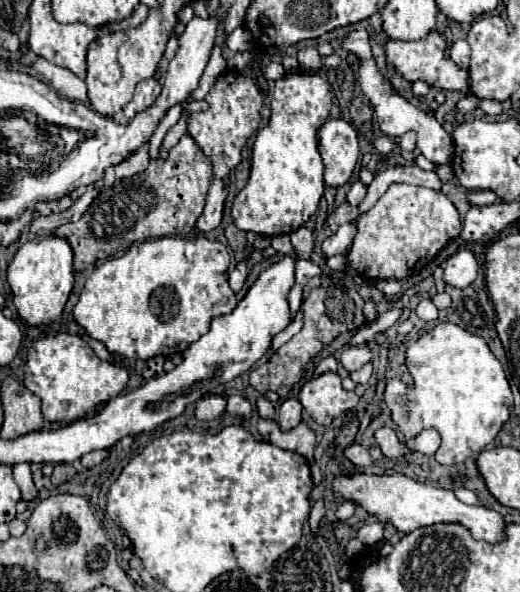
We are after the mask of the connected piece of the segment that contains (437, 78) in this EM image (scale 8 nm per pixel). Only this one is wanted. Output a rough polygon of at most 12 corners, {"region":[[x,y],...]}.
{"region":[[435,30],[389,40],[385,54],[409,82],[471,94],[469,72],[445,56]]}

